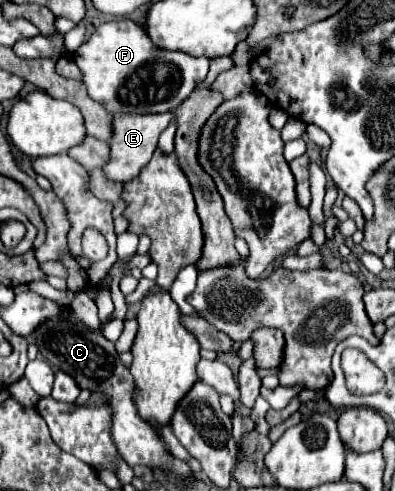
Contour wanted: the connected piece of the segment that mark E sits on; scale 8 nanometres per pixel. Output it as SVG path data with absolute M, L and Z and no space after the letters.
M117 113L113 115L113 135L109 141L111 147L111 155L109 161L103 165L103 173L109 181L131 181L153 157L153 151L157 147L157 139L161 135L161 131L171 123L173 113L157 113L157 115L139 115L139 117L131 117L127 113Z

